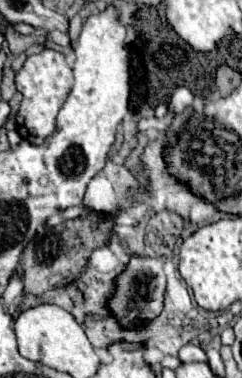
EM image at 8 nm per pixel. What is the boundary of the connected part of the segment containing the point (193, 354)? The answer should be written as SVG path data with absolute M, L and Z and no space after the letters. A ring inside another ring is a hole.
M194 344L182 346L180 352L178 352L178 358L182 362L206 362L208 360L206 354L204 354L204 350L200 346L194 346Z

